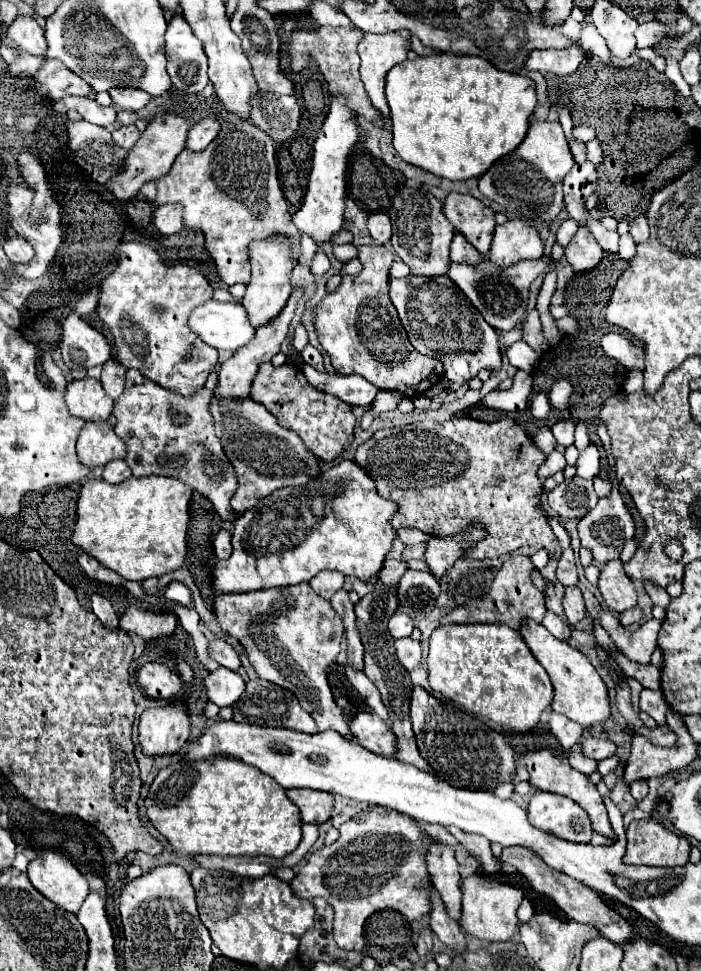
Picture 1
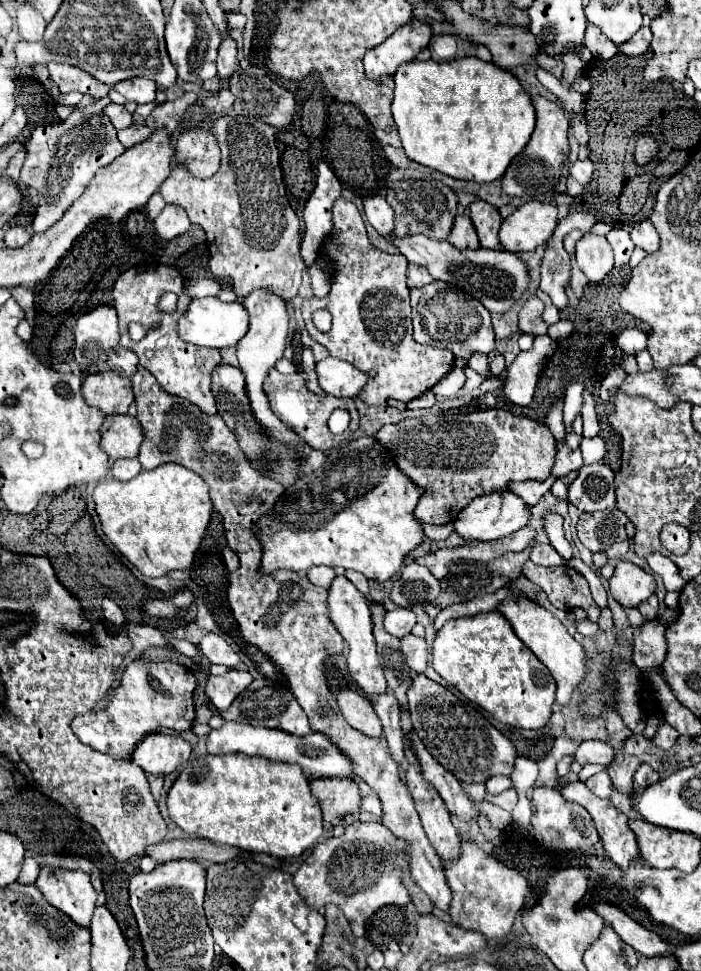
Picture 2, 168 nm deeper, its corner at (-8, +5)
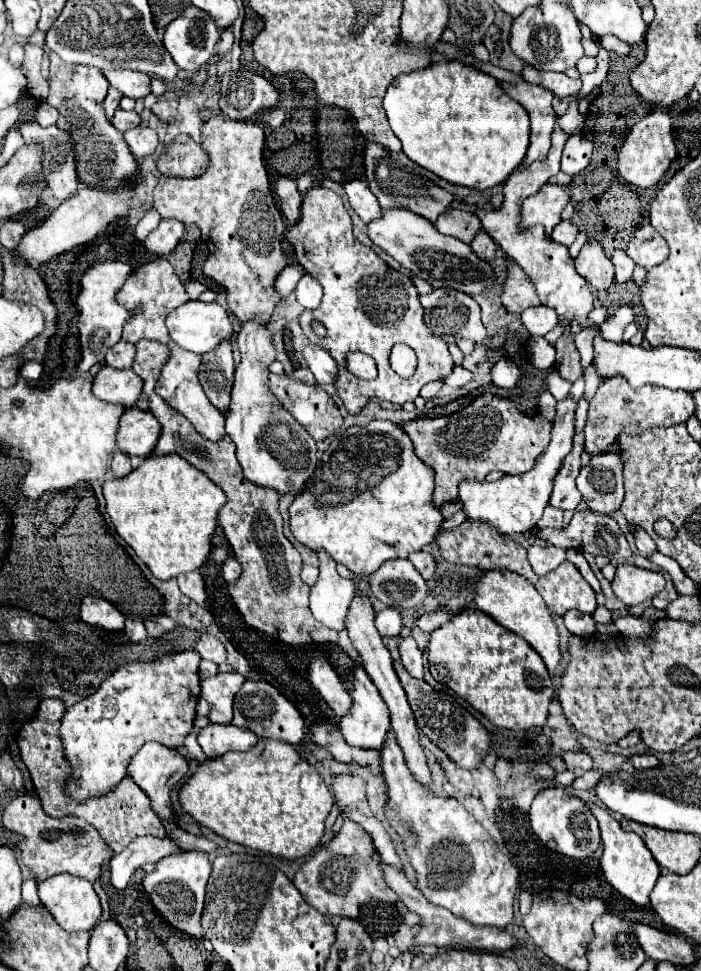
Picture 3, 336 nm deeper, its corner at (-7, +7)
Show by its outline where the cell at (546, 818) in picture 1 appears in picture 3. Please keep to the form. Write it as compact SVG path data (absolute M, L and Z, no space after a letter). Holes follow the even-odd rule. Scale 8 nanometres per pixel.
M547 787L537 793L537 797L533 799L533 805L529 809L529 821L531 821L533 833L539 837L539 841L547 849L557 851L561 855L567 855L573 859L583 859L583 857L589 857L593 851L597 851L597 847L601 845L597 819L585 805L585 801L569 795L567 791L563 791L559 787Z

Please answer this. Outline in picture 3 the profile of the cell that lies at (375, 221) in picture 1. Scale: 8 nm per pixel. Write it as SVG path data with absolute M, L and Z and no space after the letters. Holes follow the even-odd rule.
M365 181L345 183L345 193L349 197L351 207L365 223L371 223L373 219L379 219L383 215L383 209L381 209L377 197L371 193L371 189Z

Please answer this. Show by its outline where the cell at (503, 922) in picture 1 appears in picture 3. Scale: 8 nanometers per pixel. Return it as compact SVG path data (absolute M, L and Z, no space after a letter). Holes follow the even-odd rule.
M393 731L387 733L381 757L385 781L389 785L387 817L403 837L409 861L417 871L417 887L421 893L433 905L445 907L475 925L507 927L513 919L513 899L519 887L517 867L497 849L491 835L457 799L437 797L413 781ZM407 829L413 829L415 835L411 837Z

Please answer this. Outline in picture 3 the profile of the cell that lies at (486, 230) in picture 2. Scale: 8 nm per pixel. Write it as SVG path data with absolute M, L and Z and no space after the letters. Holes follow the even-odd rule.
M481 229L481 231L475 235L475 239L473 239L473 243L471 243L471 249L473 249L481 259L491 261L493 255L495 255L497 245L495 245L495 241Z

